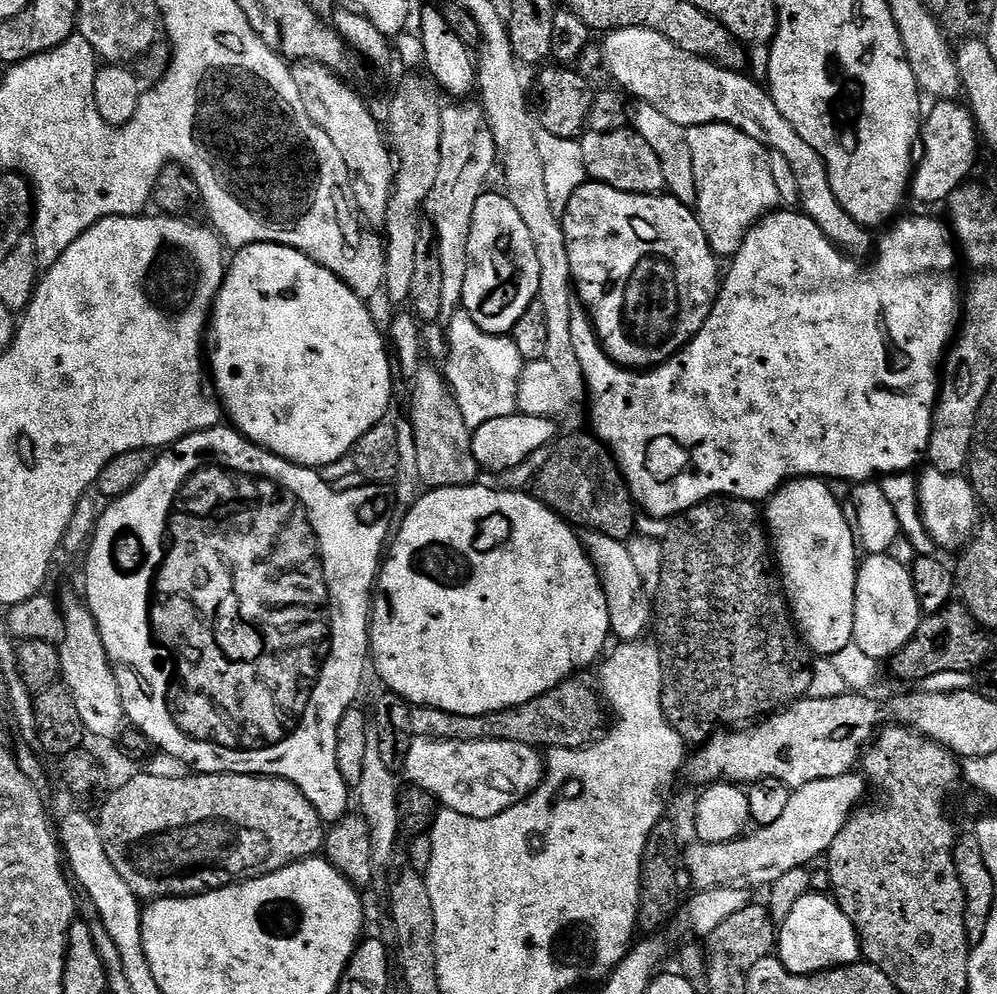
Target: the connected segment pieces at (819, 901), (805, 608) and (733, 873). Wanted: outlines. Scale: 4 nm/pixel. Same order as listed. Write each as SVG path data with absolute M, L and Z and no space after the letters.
M807 894L794 903L794 910L778 928L778 959L795 976L815 976L829 968L844 968L861 959L860 939L831 895Z
M793 478L766 501L762 520L774 549L774 564L778 569L780 583L792 614L796 631L804 641L809 653L817 657L832 657L853 643L855 616L855 586L858 569L857 533L844 513L842 505L820 478Z
M860 774L826 778L822 782L810 782L792 792L790 802L786 802L786 814L782 814L782 818L778 818L778 822L757 827L756 833L749 840L739 838L726 841L725 844L692 842L692 845L688 849L685 847L682 852L683 871L684 868L688 871L688 876L692 879L694 886L693 889L696 890L734 886L747 886L752 890L767 889L777 882L782 874L808 866L811 860L816 860L819 856L821 859L827 853L834 838L838 838L842 826L846 826L846 822L852 817L853 812L865 799L865 797L863 798L864 788L866 789L866 781Z

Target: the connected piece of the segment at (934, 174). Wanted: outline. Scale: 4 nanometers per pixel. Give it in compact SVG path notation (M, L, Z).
M943 100L937 101L936 105L925 117L921 125L920 151L922 156L917 159L915 168L913 169L912 179L910 181L910 194L912 198L916 198L920 202L926 204L945 203L952 196L953 190L959 188L967 181L967 176L972 168L972 164L976 160L976 152L980 147L979 129L971 114L959 101Z

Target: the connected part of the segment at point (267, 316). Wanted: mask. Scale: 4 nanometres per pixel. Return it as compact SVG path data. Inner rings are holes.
M247 244L233 256L212 306L206 333L210 380L227 419L232 419L231 427L251 444L304 468L319 470L338 462L353 451L367 431L387 417L388 404L384 400L390 399L392 392L376 388L392 380L385 337L380 337L372 325L361 296L306 254L285 244ZM360 352L364 352L368 372L360 369Z

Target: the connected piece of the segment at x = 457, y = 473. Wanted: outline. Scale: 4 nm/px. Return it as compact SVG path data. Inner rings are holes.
M419 367L412 388L414 438L417 440L418 474L425 489L464 488L477 483L482 469L472 453L472 432L462 418L453 392L443 373Z

